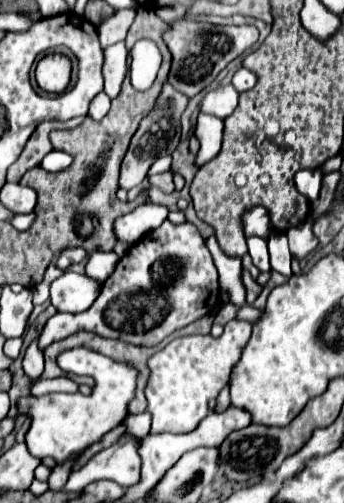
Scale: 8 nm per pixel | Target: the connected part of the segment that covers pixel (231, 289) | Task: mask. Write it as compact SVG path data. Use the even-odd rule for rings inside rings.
M210 235L206 239L206 245L214 257L214 263L216 263L216 269L218 269L218 275L220 275L220 289L222 291L228 291L230 293L230 303L234 305L246 305L246 297L244 297L244 285L242 285L242 259L240 257L230 257L226 255L216 237Z

